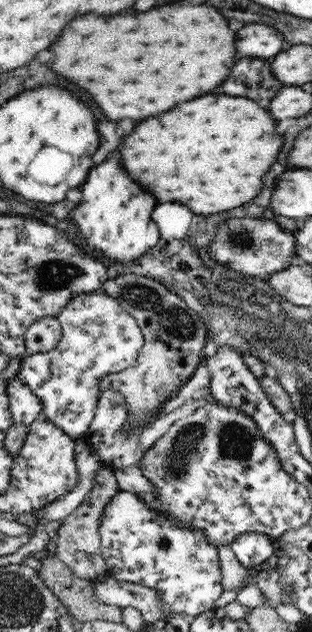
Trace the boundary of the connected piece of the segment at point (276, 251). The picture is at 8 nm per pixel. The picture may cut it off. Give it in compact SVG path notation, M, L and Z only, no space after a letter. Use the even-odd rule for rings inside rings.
M247 217L227 218L221 221L219 232L209 246L209 254L218 267L232 269L247 276L271 276L296 264L296 238L271 219ZM227 222L227 226L223 226Z

